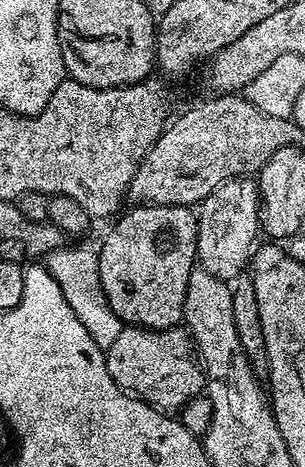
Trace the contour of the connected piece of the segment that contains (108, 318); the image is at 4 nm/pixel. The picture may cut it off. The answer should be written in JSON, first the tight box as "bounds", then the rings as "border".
{"bounds":[46,248,126,351],"border":[[[95,248],[55,249],[46,258],[46,268],[50,271],[50,275],[54,275],[58,287],[62,287],[62,295],[66,295],[66,303],[70,303],[70,311],[74,311],[82,327],[90,331],[90,339],[94,339],[94,343],[98,343],[98,347],[106,351],[110,343],[118,339],[118,335],[126,325],[118,315],[114,315],[114,307],[110,307],[106,299],[106,291],[102,291],[99,252]]]}

